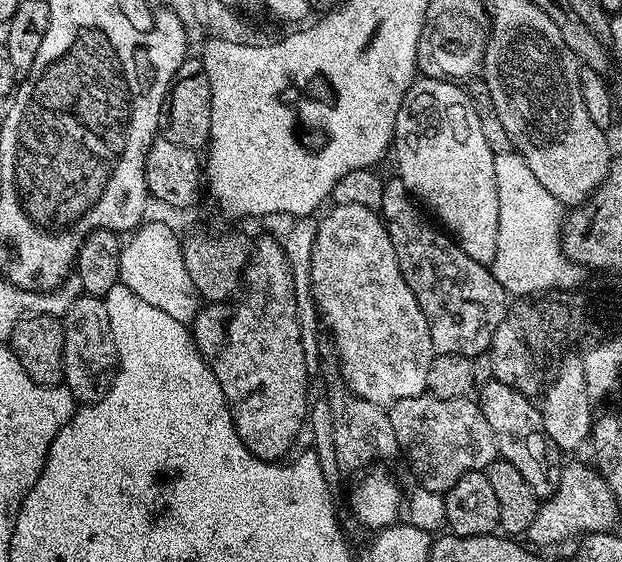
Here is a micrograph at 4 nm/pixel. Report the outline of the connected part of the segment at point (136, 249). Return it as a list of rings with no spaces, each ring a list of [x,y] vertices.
[[[147,220],[141,227],[133,230],[130,242],[122,245],[119,275],[121,284],[127,285],[133,293],[140,295],[144,303],[152,303],[159,311],[172,315],[184,326],[189,326],[197,317],[200,298],[188,267],[184,267],[182,241],[162,221]]]

